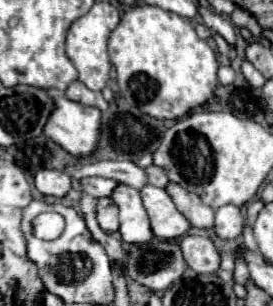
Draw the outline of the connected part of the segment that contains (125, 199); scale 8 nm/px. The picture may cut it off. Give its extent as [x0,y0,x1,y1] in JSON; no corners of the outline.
[111,183,153,243]

